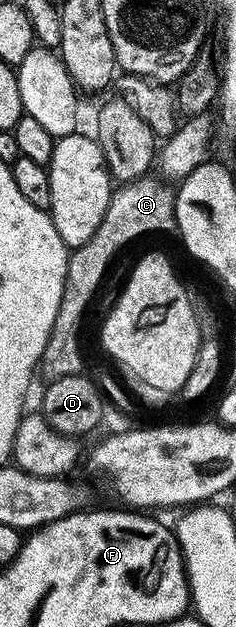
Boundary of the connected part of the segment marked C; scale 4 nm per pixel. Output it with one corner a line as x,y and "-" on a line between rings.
143,177
130,183
122,183
111,194
108,209
96,233
92,233
88,241
84,241
79,247
73,248
67,256
64,293
61,295
60,308
57,310
40,360
41,374
43,371
47,380
83,374
83,370
78,368
78,360
84,357
84,350
78,344
78,327
98,291
98,286
102,283
102,278
106,275
106,270
110,267
110,262
114,259
114,254
141,235
150,235
153,231
175,230
175,188
167,185
161,178
150,178

